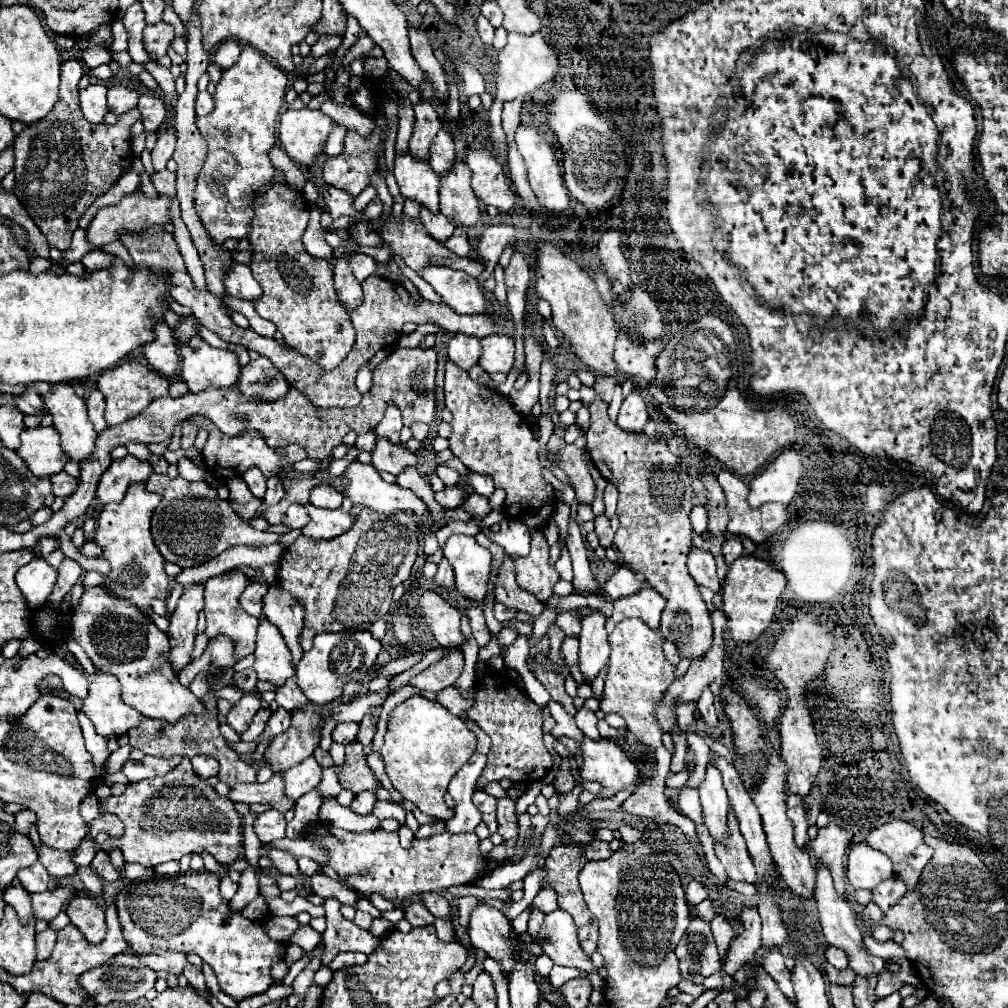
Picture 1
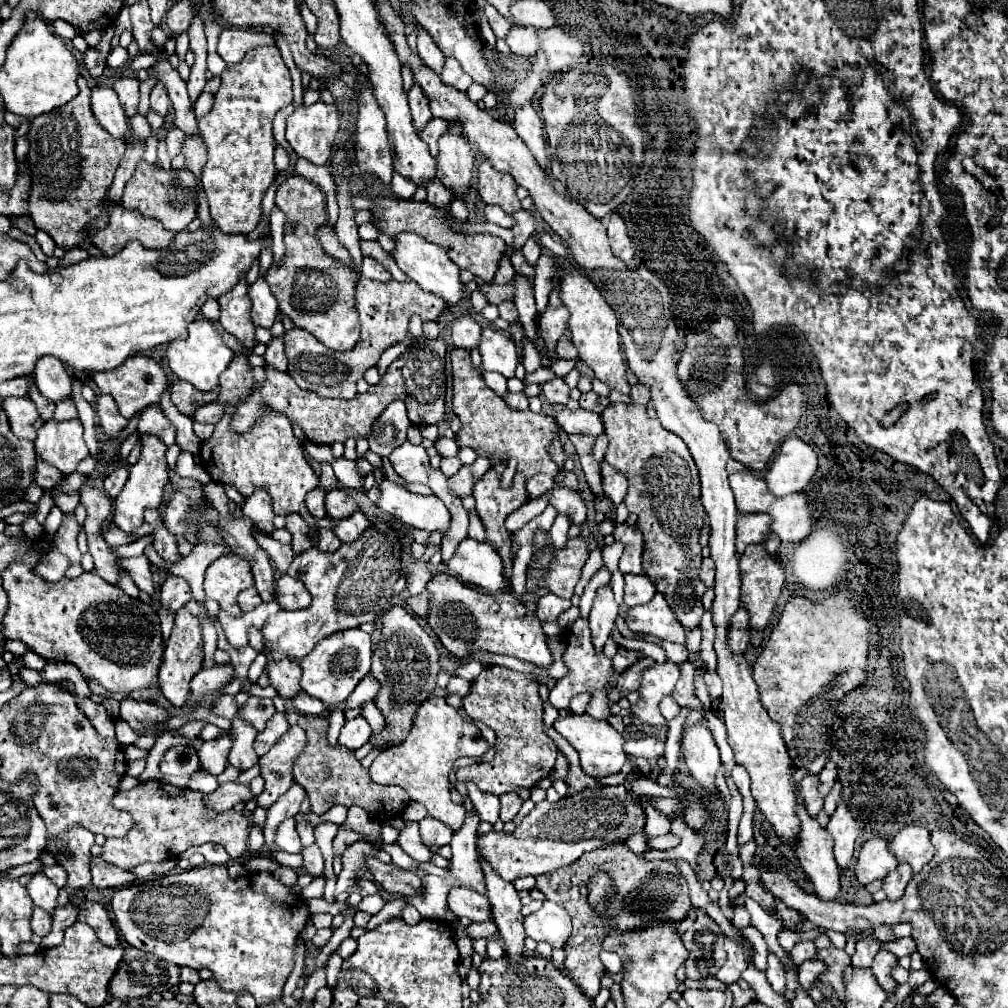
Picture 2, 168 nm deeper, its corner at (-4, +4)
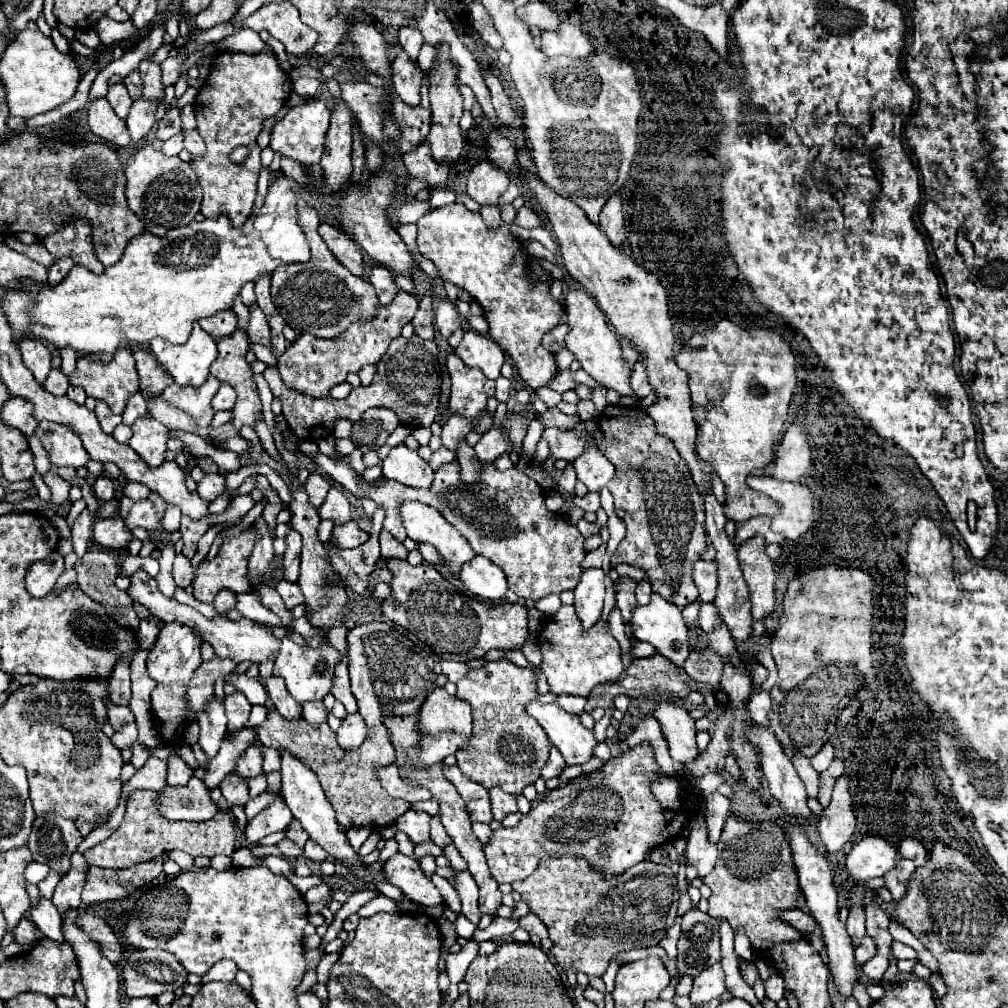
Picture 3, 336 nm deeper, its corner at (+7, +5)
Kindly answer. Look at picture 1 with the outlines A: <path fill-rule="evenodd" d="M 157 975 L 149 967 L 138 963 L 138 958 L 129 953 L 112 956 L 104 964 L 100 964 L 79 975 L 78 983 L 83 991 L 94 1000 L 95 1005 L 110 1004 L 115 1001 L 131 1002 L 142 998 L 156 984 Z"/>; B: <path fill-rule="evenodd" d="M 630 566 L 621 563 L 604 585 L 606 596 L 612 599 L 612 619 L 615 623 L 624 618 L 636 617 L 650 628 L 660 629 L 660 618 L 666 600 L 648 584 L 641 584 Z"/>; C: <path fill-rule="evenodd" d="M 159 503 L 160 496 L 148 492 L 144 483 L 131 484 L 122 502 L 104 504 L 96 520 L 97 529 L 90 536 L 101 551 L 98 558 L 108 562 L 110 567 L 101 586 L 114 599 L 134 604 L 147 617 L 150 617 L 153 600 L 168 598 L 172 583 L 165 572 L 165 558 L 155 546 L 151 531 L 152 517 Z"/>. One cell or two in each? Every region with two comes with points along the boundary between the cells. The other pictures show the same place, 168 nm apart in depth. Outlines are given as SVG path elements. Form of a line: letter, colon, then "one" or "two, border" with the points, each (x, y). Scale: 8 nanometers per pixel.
A: one
B: two, border (643, 584), (634, 593), (612, 599)
C: one

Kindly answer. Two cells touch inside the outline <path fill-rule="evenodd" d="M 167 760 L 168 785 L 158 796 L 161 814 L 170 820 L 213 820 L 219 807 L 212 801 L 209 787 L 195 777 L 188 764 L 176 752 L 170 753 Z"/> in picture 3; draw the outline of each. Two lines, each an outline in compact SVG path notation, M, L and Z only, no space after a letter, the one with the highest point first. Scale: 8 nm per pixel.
M176 752L170 753L167 758L167 782L171 786L184 786L194 776L188 764Z
M194 775L184 786L167 785L164 791L159 792L160 812L170 820L213 820L219 807L210 795L209 787Z

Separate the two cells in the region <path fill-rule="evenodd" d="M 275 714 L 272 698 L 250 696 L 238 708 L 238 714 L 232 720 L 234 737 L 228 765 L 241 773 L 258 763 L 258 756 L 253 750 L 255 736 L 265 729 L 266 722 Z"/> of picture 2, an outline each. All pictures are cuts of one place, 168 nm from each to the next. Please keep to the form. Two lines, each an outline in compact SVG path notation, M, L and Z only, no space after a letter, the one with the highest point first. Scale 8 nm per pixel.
M250 696L247 702L238 708L241 719L247 721L258 733L265 729L266 722L275 714L272 698Z
M238 714L232 720L232 730L234 737L228 765L234 767L239 773L245 772L258 763L258 756L253 750L253 742L258 732Z

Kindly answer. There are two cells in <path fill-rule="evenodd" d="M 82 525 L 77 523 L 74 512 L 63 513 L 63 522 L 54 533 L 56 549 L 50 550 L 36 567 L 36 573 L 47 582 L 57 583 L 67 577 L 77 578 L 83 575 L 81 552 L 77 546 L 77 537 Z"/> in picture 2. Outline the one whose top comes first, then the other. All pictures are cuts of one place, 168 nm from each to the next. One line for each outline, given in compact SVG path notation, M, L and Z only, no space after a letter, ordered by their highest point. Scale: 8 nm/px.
M74 512L68 514L63 513L63 522L59 526L59 530L54 533L55 547L69 559L70 566L66 571L65 577L69 579L77 578L83 575L84 571L81 567L81 552L77 546L77 537L82 525L77 523Z
M54 549L42 558L41 563L36 567L36 573L47 582L57 583L65 577L69 566L69 559L62 552Z

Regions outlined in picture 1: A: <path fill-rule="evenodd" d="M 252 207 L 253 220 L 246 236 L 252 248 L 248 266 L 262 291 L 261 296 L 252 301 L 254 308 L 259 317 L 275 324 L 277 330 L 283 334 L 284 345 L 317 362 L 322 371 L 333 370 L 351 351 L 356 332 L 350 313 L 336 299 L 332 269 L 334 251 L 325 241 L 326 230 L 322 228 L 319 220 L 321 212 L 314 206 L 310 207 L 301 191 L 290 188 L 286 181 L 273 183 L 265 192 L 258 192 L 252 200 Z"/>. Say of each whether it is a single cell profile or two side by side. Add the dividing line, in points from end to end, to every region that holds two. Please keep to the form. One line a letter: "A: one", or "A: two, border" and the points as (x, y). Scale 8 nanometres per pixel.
A: two, border (311, 207), (301, 236), (301, 243), (310, 255), (332, 262)

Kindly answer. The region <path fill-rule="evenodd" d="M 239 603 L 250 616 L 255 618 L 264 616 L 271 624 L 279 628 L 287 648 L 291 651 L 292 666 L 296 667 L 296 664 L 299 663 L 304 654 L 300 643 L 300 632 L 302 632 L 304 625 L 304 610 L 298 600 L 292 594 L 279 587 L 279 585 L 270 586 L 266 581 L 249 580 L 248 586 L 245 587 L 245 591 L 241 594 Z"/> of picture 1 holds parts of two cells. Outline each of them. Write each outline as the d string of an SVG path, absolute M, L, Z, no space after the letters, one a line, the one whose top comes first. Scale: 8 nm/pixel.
M249 580L248 586L245 587L245 591L239 599L243 610L255 618L262 617L263 600L268 591L270 591L270 584L266 581Z
M273 585L264 596L262 615L281 631L286 646L291 651L292 666L296 667L304 654L300 643L300 632L304 625L302 606L292 594L279 585Z

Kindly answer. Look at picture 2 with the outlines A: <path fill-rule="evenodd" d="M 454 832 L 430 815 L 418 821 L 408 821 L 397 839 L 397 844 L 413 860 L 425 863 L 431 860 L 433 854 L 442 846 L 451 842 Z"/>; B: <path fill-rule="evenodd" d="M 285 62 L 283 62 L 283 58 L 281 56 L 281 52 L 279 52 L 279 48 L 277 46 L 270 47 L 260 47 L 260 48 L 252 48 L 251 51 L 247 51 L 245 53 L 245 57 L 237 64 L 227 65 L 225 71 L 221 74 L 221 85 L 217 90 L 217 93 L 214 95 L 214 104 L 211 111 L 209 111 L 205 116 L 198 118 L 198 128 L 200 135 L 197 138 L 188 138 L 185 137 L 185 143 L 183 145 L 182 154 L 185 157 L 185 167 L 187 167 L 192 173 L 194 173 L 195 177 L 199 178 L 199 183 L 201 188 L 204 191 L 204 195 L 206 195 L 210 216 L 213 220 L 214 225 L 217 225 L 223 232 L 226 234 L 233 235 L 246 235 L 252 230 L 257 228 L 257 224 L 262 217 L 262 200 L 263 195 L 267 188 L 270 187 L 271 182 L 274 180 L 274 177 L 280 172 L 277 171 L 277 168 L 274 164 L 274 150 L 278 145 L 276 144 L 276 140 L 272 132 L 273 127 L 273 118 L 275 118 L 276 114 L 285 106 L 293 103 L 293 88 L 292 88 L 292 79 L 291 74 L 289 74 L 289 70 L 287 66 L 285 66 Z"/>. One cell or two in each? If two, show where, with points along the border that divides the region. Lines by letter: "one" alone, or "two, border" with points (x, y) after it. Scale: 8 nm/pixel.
A: two, border (418, 823), (417, 827), (421, 841), (433, 853)
B: two, border (200, 135), (207, 154), (199, 177)

